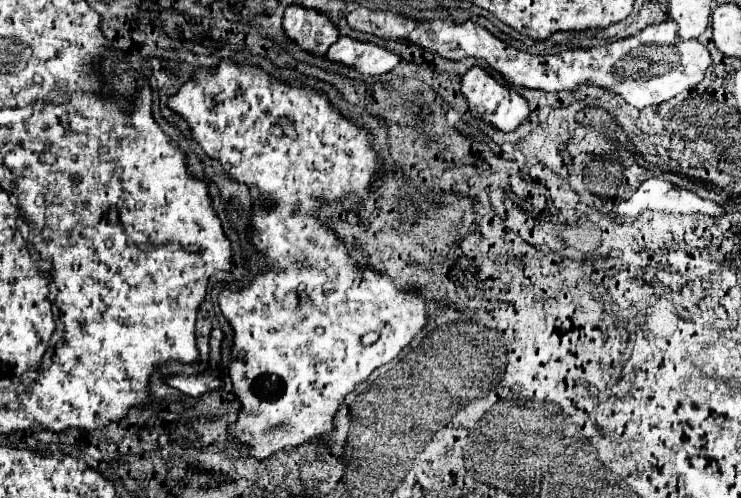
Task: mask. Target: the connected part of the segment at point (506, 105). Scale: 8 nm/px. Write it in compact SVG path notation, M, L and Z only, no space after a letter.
M473 66L465 72L463 80L461 80L461 92L469 102L471 114L483 118L485 122L491 122L495 128L499 128L501 132L511 132L515 130L527 116L529 116L529 102L525 100L525 96L521 96L519 92L515 92L513 88L499 84L485 68L481 66Z

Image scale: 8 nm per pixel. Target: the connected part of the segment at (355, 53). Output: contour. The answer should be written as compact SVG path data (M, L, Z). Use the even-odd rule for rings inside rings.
M341 36L327 52L331 60L357 68L365 76L379 76L401 62L401 56L385 46L361 42L351 36Z

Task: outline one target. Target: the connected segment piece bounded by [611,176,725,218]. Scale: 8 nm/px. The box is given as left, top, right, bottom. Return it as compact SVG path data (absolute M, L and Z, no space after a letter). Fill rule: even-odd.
M657 176L645 180L641 188L625 202L621 202L613 218L633 218L641 214L643 210L659 210L659 212L703 212L709 216L719 216L725 212L721 204L715 204L713 200L705 200L697 196L695 192L687 188L679 188L677 184L669 180L661 180Z

